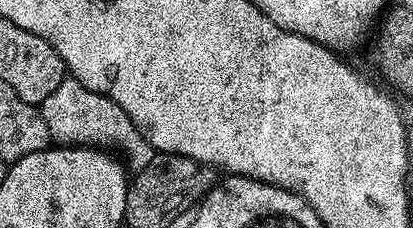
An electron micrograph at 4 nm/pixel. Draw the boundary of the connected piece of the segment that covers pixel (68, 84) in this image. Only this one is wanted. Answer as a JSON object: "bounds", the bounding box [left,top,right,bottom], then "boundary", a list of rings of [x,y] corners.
{"bounds":[39,76,155,172],"boundary":[[[72,76],[64,78],[59,88],[55,88],[55,92],[51,92],[51,96],[41,102],[39,109],[49,129],[50,139],[62,147],[108,148],[120,155],[133,172],[151,164],[155,153],[153,145],[141,135],[139,128],[135,128],[131,116],[127,116],[127,112],[123,112],[115,100],[99,92],[91,92],[91,88]]]}

